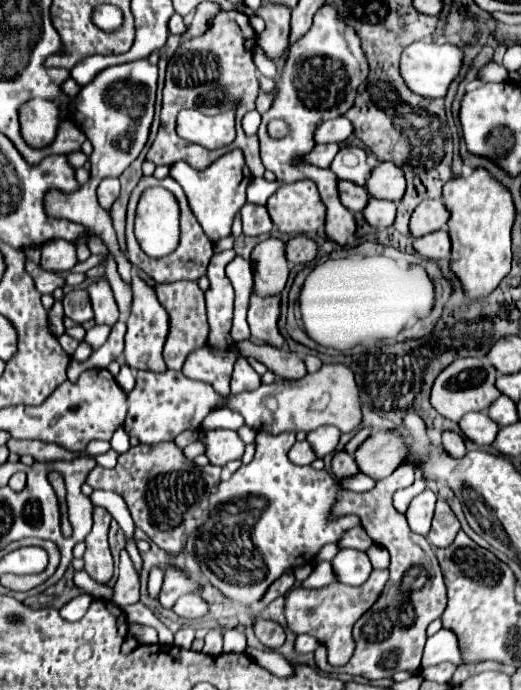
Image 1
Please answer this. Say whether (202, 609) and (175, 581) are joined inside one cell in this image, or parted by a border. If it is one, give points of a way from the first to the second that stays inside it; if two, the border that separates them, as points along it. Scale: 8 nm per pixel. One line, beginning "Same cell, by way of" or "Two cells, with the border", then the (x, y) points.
Two cells, with the border (173, 609), (173, 607), (177, 604), (177, 601), (184, 594), (193, 593), (196, 591)

